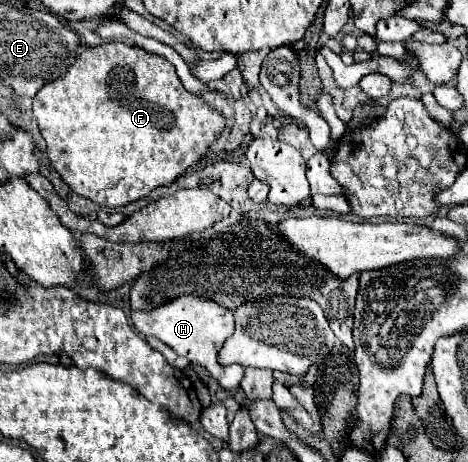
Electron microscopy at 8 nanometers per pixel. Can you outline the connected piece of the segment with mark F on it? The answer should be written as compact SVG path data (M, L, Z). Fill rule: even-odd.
M121 41L89 47L63 77L43 85L33 99L33 115L43 139L47 141L51 165L61 179L77 195L109 209L133 203L149 195L155 187L173 183L195 165L227 129L221 111L189 93L181 85L175 67L165 57Z

